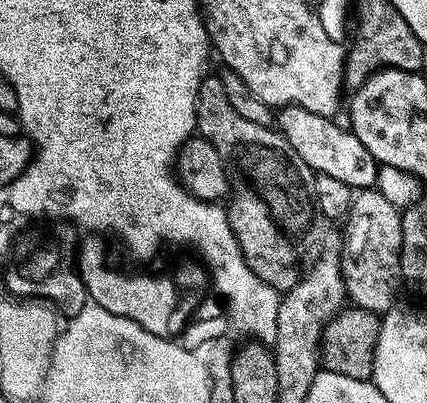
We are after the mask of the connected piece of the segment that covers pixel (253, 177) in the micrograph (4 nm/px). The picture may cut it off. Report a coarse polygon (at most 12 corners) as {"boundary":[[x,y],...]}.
{"boundary":[[203,77],[195,126],[221,154],[225,220],[269,286],[295,285],[317,209],[282,133]]}

